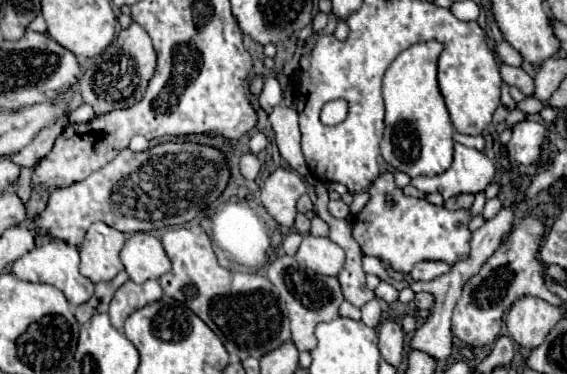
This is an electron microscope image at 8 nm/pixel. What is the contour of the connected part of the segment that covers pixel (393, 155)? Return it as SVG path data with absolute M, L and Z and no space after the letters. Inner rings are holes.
M424 42L400 52L384 74L382 96L386 106L386 132L380 144L382 158L396 170L416 176L436 176L452 164L454 126L438 88L436 64L442 44Z

